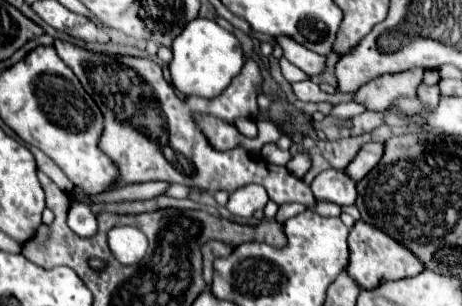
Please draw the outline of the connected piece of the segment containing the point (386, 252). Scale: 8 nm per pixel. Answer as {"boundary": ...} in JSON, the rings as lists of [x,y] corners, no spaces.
{"boundary":[[[356,221],[356,225],[350,229],[348,249],[350,249],[350,257],[348,257],[346,273],[356,281],[356,285],[360,285],[360,289],[374,289],[386,281],[414,277],[420,271],[424,271],[424,265],[406,247],[402,247],[400,243],[390,239],[384,231],[364,221]]]}

